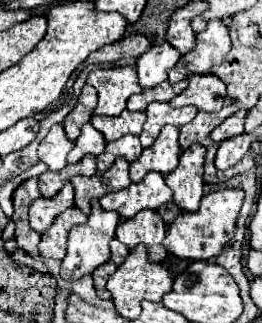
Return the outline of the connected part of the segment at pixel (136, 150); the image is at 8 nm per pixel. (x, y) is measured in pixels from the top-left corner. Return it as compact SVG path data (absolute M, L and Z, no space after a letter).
M126 135L118 141L112 141L106 145L106 151L102 155L98 155L98 171L104 173L106 169L112 167L112 163L118 159L118 157L126 157L128 161L136 161L142 153L142 147L140 147L140 139L136 135Z

